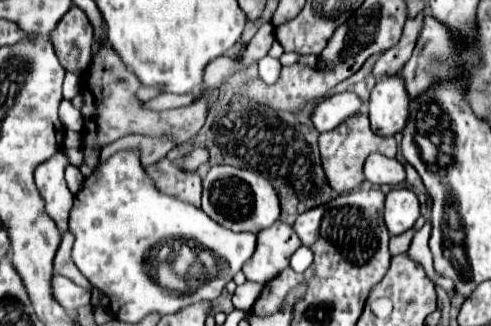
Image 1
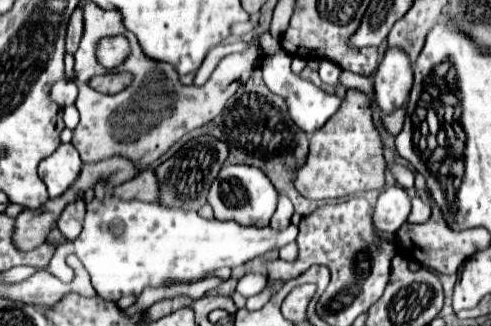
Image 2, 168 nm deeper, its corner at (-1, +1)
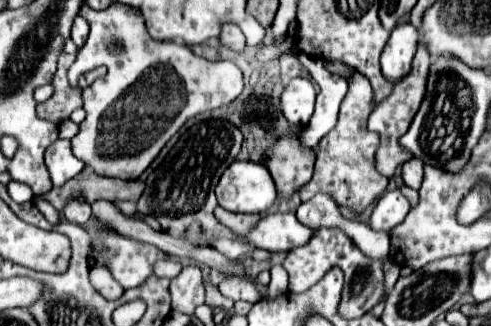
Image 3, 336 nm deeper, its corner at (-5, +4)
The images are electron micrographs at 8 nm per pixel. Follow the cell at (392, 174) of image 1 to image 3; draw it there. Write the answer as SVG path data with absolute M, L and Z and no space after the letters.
M417 158L405 162L403 164L403 182L405 182L405 186L409 186L413 190L419 190L421 180L423 180L423 164Z

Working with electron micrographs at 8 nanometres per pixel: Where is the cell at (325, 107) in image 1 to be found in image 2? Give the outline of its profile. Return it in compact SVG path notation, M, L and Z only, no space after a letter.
M277 51L273 57L265 59L261 69L263 69L263 81L265 85L279 97L283 97L287 101L287 111L291 113L291 119L295 121L295 125L299 125L305 133L313 133L317 129L321 129L327 119L339 109L341 99L337 95L329 95L325 91L321 91L319 87L315 87L313 83L301 79L299 75L295 75L291 71L291 55L287 51Z

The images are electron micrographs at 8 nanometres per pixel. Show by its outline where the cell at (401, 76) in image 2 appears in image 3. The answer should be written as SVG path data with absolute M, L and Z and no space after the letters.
M403 22L395 26L391 38L381 54L381 70L387 82L399 84L411 72L411 60L417 50L417 30Z

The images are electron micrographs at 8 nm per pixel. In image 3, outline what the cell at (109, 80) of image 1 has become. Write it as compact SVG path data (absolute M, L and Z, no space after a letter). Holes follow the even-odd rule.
M111 4L105 10L94 10L83 5L79 14L89 22L91 32L69 68L69 84L77 88L79 76L97 66L107 66L107 74L81 90L87 116L79 124L79 134L71 140L71 146L73 154L99 176L137 180L189 118L231 104L243 90L243 72L237 64L225 60L209 62L183 44L155 42L147 34L139 10L131 6ZM113 40L123 42L123 54L113 56L107 52L107 44ZM131 114L133 118L137 114L137 120ZM133 126L137 130L127 130Z

